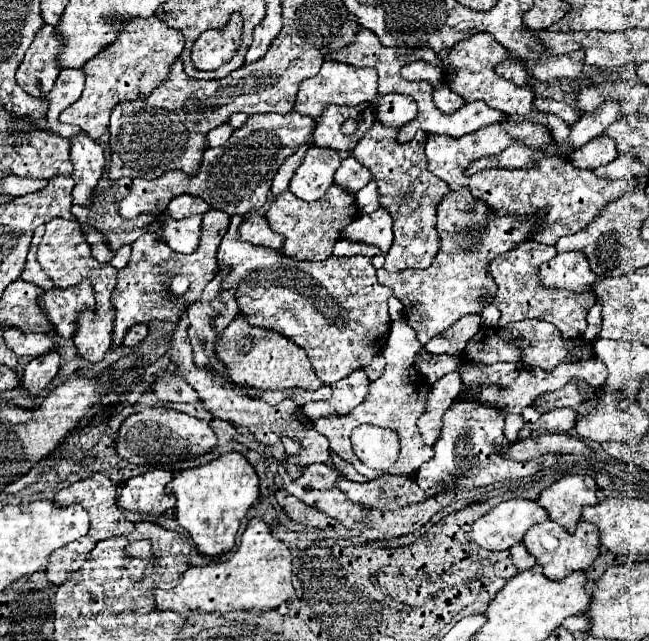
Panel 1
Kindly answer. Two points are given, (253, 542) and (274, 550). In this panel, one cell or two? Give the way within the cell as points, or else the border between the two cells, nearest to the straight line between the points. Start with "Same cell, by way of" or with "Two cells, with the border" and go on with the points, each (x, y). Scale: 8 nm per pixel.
Same cell, by way of (263, 552)

